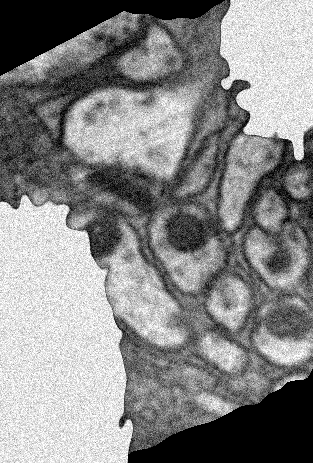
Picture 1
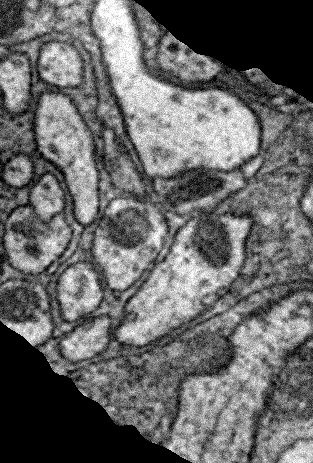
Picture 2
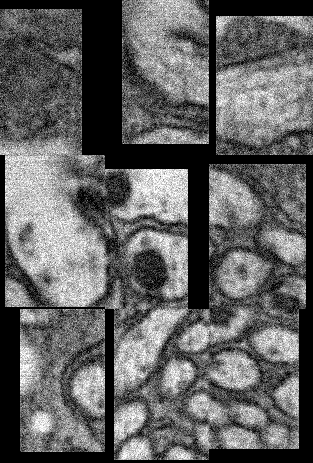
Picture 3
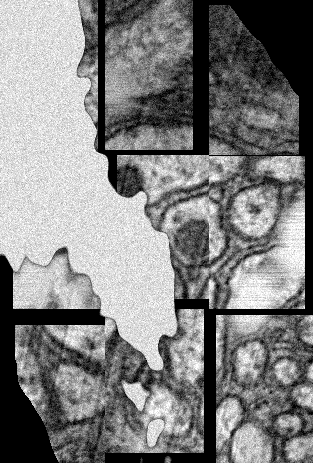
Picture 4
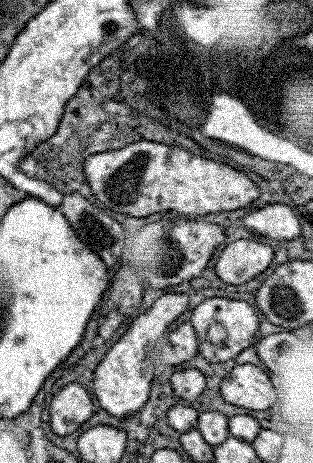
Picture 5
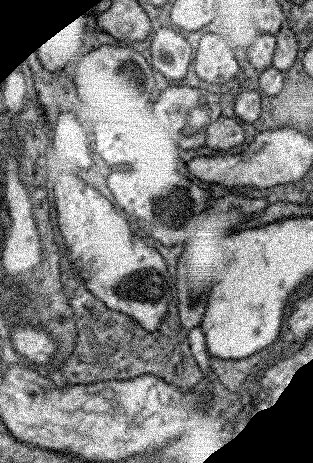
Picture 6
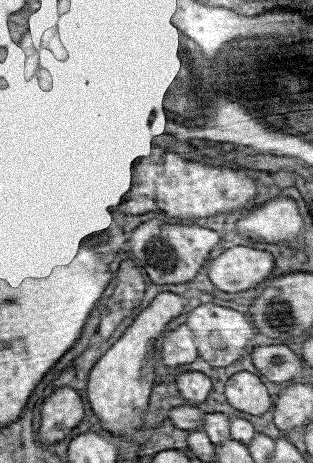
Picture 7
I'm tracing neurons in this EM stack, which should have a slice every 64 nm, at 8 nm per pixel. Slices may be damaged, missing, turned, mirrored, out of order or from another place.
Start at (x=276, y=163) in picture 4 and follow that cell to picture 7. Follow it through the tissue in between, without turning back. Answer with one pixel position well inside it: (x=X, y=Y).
(x=275, y=220)

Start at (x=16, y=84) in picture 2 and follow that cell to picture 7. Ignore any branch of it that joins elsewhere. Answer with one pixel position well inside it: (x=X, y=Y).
(x=90, y=453)

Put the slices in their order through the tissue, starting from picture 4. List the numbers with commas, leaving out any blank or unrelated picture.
4, 3, 1, 2, 6, 5, 7

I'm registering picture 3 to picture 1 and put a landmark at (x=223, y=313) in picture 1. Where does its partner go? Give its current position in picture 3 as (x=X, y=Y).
(x=246, y=262)

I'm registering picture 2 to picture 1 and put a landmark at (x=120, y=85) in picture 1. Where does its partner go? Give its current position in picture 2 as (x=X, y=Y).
(x=208, y=89)

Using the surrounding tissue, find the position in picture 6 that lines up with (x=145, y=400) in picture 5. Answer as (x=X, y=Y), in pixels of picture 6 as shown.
(x=285, y=122)

